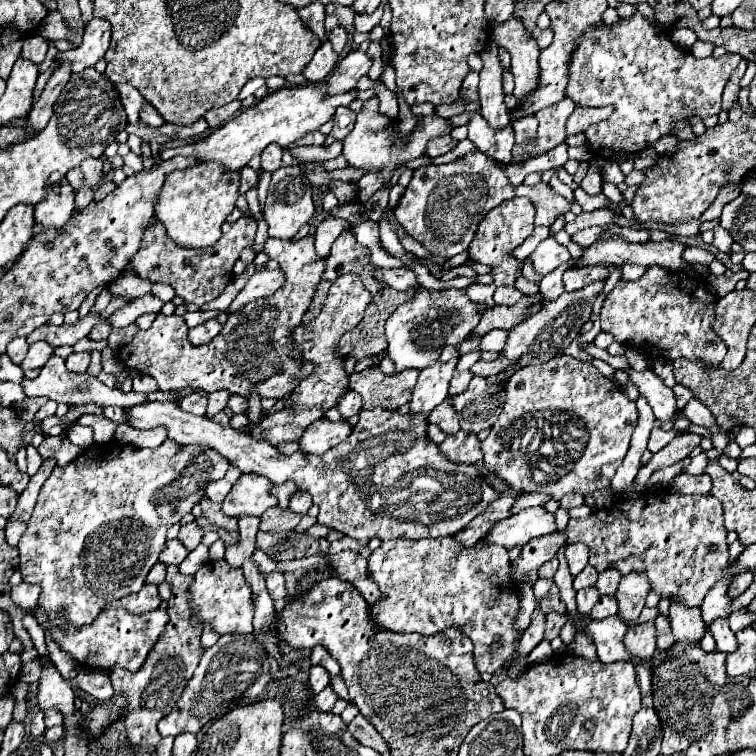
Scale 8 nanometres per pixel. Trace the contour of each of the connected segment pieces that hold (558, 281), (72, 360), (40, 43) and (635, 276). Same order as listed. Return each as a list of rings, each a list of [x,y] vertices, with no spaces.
[[[572,260],[561,265],[553,272],[549,273],[539,283],[539,289],[542,295],[549,301],[557,299],[563,292],[563,273],[572,266]]]
[[[84,351],[84,353],[70,353],[66,357],[66,367],[74,373],[84,373],[90,365],[90,351]]]
[[[34,35],[34,37],[26,37],[24,39],[24,47],[22,47],[22,57],[34,61],[36,65],[40,65],[46,57],[48,51],[48,41],[42,35]]]
[[[600,264],[600,266],[602,266],[602,267],[614,267],[614,268],[619,269],[622,273],[622,279],[627,280],[627,281],[638,280],[646,272],[646,269],[647,269],[647,267],[640,267],[637,265],[629,265],[629,264],[625,264],[625,265],[620,266],[620,267],[608,265],[608,264]]]

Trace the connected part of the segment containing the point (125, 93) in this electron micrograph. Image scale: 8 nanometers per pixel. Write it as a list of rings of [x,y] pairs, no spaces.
[[[120,83],[116,85],[118,91],[120,91],[120,99],[122,99],[122,105],[126,109],[126,115],[128,115],[128,123],[138,123],[140,121],[140,107],[144,103],[144,97],[140,95],[138,89],[134,89],[132,85],[128,83]]]

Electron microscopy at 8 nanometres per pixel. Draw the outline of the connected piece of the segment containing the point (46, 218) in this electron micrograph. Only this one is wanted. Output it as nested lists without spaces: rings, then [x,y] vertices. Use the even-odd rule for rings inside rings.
[[[56,173],[56,175],[52,175],[52,183],[62,183],[60,191],[48,193],[34,207],[34,219],[44,229],[64,227],[64,223],[72,217],[72,211],[74,211],[74,193],[72,193],[72,187],[66,183],[66,179],[60,179]]]

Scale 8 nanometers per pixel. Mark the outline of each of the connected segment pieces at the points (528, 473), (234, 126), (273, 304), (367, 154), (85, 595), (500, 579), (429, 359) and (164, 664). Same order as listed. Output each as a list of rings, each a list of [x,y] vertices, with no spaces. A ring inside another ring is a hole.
[[[558,355],[548,363],[524,367],[508,379],[502,413],[490,429],[490,435],[482,441],[482,463],[490,473],[504,479],[514,493],[536,491],[554,497],[554,501],[560,501],[568,493],[592,495],[598,489],[606,489],[622,465],[636,421],[636,403],[626,399],[614,381],[604,377],[588,361]]]
[[[310,83],[304,87],[284,87],[280,91],[266,95],[262,101],[258,101],[254,107],[246,109],[244,113],[236,115],[226,125],[212,131],[206,139],[200,139],[200,141],[196,141],[192,145],[184,145],[184,147],[164,149],[160,153],[160,157],[172,159],[176,155],[184,155],[184,157],[194,157],[198,161],[216,161],[228,171],[238,171],[254,155],[260,155],[270,143],[276,143],[282,149],[286,149],[294,141],[304,137],[306,133],[320,129],[320,125],[326,123],[334,115],[336,107],[340,107],[340,105],[348,107],[350,101],[356,97],[354,91],[334,95],[328,99],[324,97],[324,93],[326,93],[326,83],[316,83],[316,85]]]
[[[306,235],[298,241],[272,239],[270,237],[270,239],[266,239],[262,251],[268,255],[268,259],[278,261],[280,271],[284,271],[284,285],[276,293],[272,293],[272,297],[256,299],[256,301],[244,305],[240,311],[228,315],[228,321],[222,327],[220,335],[216,335],[216,339],[212,339],[212,343],[206,343],[200,347],[188,343],[188,327],[186,327],[182,317],[156,313],[152,327],[146,331],[138,331],[134,335],[134,339],[118,351],[124,365],[132,367],[140,373],[152,375],[158,381],[160,391],[198,387],[204,391],[226,389],[226,391],[232,391],[236,395],[258,393],[260,397],[274,397],[274,399],[282,399],[284,395],[292,393],[296,383],[300,383],[300,379],[306,379],[308,375],[312,375],[312,371],[316,371],[314,363],[306,363],[300,357],[292,357],[290,351],[292,351],[292,329],[298,327],[298,323],[302,321],[302,315],[308,311],[308,305],[314,297],[314,291],[316,291],[316,287],[324,275],[322,271],[326,267],[326,259],[318,257],[318,253],[314,249],[314,237],[312,235]]]
[[[372,97],[368,101],[364,101],[364,107],[358,113],[354,129],[342,139],[342,155],[346,157],[348,165],[354,167],[354,169],[362,169],[366,173],[382,171],[382,177],[384,177],[384,185],[382,187],[388,187],[388,183],[390,183],[390,179],[392,179],[392,175],[394,175],[398,165],[404,165],[404,163],[420,157],[420,155],[424,155],[424,147],[432,139],[450,135],[450,131],[452,131],[450,119],[432,115],[432,117],[424,117],[414,127],[414,131],[404,139],[402,131],[400,131],[400,123],[396,119],[390,119],[388,115],[382,115],[378,111],[378,97]]]
[[[166,439],[156,449],[140,449],[140,447],[134,447],[134,445],[128,445],[128,443],[90,445],[66,469],[54,469],[54,473],[50,475],[50,483],[54,483],[54,485],[46,483],[46,489],[42,485],[38,501],[36,501],[36,507],[34,507],[34,513],[32,513],[32,517],[30,517],[30,521],[26,525],[26,531],[24,531],[24,535],[22,535],[20,543],[18,543],[18,551],[20,551],[20,567],[18,569],[22,573],[24,583],[32,583],[32,585],[40,585],[42,587],[42,593],[40,593],[40,599],[38,599],[38,607],[48,611],[48,615],[52,615],[52,623],[56,623],[56,627],[70,627],[70,625],[72,627],[86,627],[88,623],[94,623],[96,615],[100,615],[104,605],[112,601],[108,597],[122,599],[124,595],[140,591],[148,571],[152,569],[154,563],[158,563],[158,555],[160,555],[160,551],[162,551],[162,547],[166,543],[166,531],[170,529],[170,525],[178,523],[186,513],[190,513],[194,503],[198,503],[200,497],[204,495],[206,485],[210,481],[222,479],[226,475],[226,469],[228,469],[230,463],[220,453],[216,453],[216,451],[204,447],[204,445],[188,445],[188,447],[184,447],[184,451],[178,453],[174,445],[176,443],[170,441],[170,439]]]
[[[452,537],[438,539],[394,539],[384,541],[368,559],[368,573],[386,595],[384,603],[370,605],[372,619],[390,631],[414,631],[436,635],[448,627],[460,627],[474,643],[474,663],[480,673],[494,673],[504,667],[518,639],[516,585],[508,573],[510,559],[506,547],[482,547],[480,543],[466,549]],[[446,551],[464,551],[464,559],[448,557]],[[502,637],[502,651],[490,655],[490,643]]]
[[[420,289],[414,299],[402,303],[386,321],[386,355],[396,365],[396,371],[430,367],[436,363],[440,351],[444,347],[460,345],[476,327],[482,317],[486,305],[474,303],[468,299],[464,289],[448,289],[448,291],[430,291]]]
[[[166,565],[166,583],[172,587],[172,597],[168,599],[166,607],[170,621],[164,627],[164,635],[160,635],[160,639],[152,645],[152,651],[148,653],[144,667],[140,667],[140,671],[124,671],[124,667],[112,667],[112,671],[108,673],[114,687],[114,697],[124,695],[128,699],[128,705],[122,715],[126,737],[130,745],[140,745],[146,749],[156,747],[162,739],[156,725],[176,705],[176,699],[180,699],[188,679],[192,677],[204,653],[204,649],[200,647],[200,627],[192,627],[188,623],[188,587],[192,583],[192,577],[182,575],[176,565]]]

